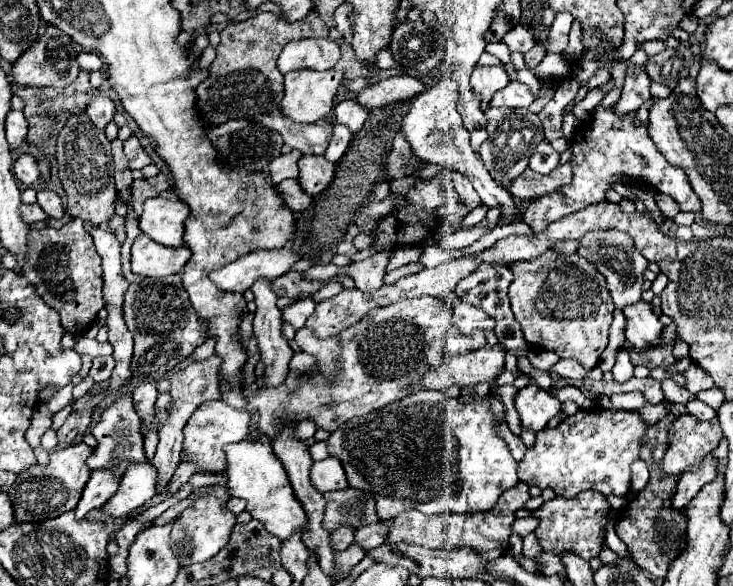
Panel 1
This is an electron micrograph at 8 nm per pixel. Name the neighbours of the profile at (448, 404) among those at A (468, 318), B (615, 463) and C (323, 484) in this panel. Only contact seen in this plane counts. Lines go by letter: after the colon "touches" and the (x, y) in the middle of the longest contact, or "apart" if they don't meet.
A: apart
B: touches (517, 473)
C: touches (342, 467)

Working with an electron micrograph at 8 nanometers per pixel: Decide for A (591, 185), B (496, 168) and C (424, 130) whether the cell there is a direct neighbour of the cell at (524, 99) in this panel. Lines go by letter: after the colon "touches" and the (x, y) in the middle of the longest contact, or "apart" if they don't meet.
A: apart
B: touches (508, 107)
C: apart

